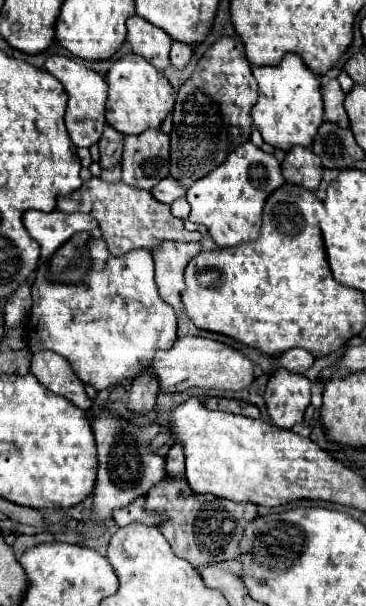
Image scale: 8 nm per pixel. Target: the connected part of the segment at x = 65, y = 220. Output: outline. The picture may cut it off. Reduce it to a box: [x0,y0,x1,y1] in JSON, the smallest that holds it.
[22,209,98,265]

